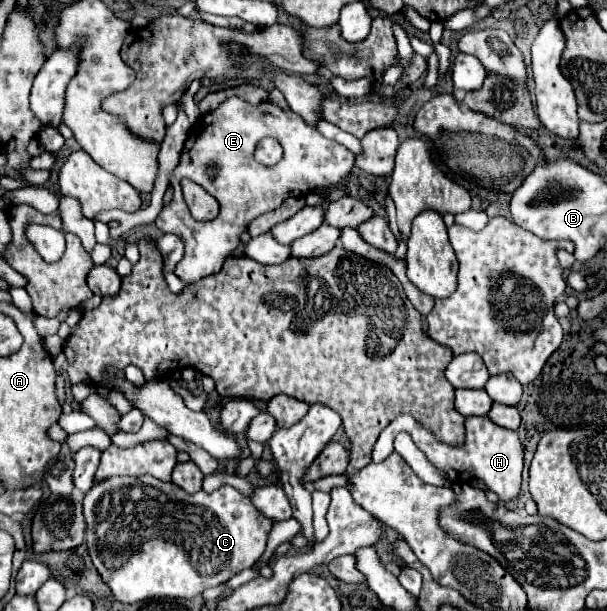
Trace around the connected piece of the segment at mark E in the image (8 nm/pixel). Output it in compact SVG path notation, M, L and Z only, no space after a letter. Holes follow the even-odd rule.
M233 96L217 110L201 116L189 132L179 164L169 178L173 198L155 220L159 230L177 234L185 244L185 260L175 268L175 274L185 284L195 284L197 280L219 272L223 260L241 244L241 234L257 216L275 210L289 196L301 196L307 190L335 186L353 170L355 164L355 154L345 146L321 136L315 128L309 128L301 116L291 110L281 110L271 102L253 106ZM265 136L275 138L283 146L283 158L273 166L265 166L253 156L257 142ZM209 162L219 166L215 180L209 180L205 174ZM181 178L197 182L219 202L217 218L211 222L195 222L181 194Z

